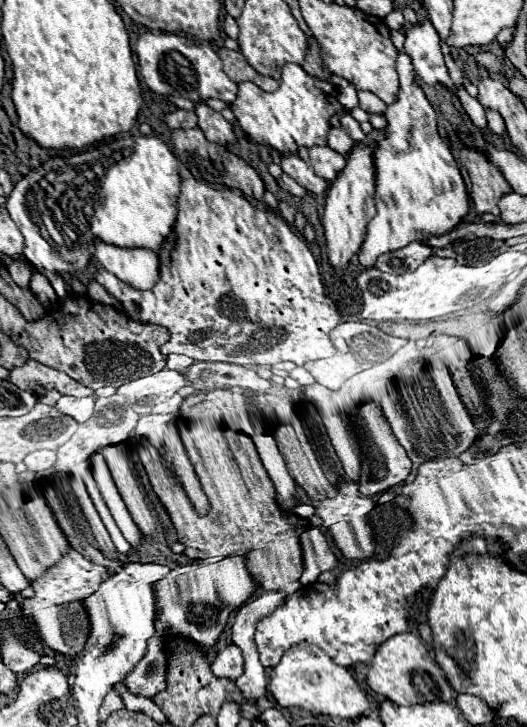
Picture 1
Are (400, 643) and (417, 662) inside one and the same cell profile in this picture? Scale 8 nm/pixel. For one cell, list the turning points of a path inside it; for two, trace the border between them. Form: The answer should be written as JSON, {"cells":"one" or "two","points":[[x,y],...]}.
{"cells":"one","points":[[411,651]]}

